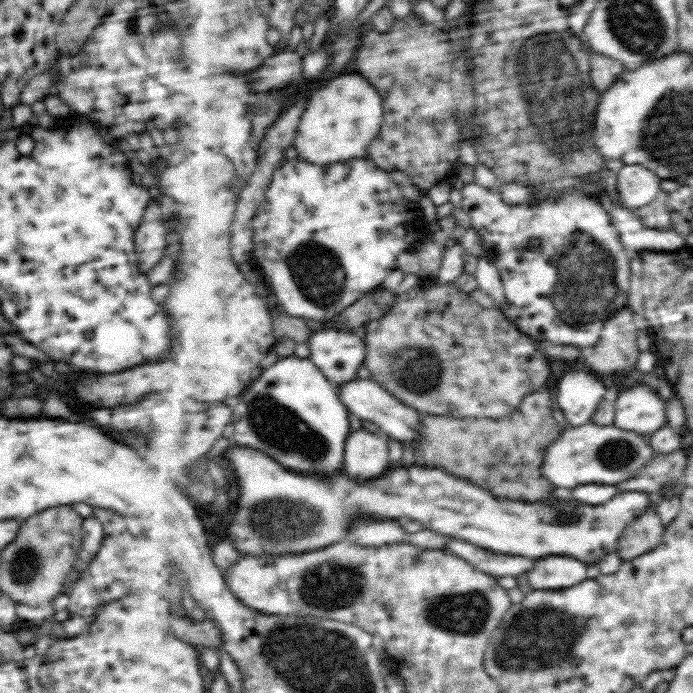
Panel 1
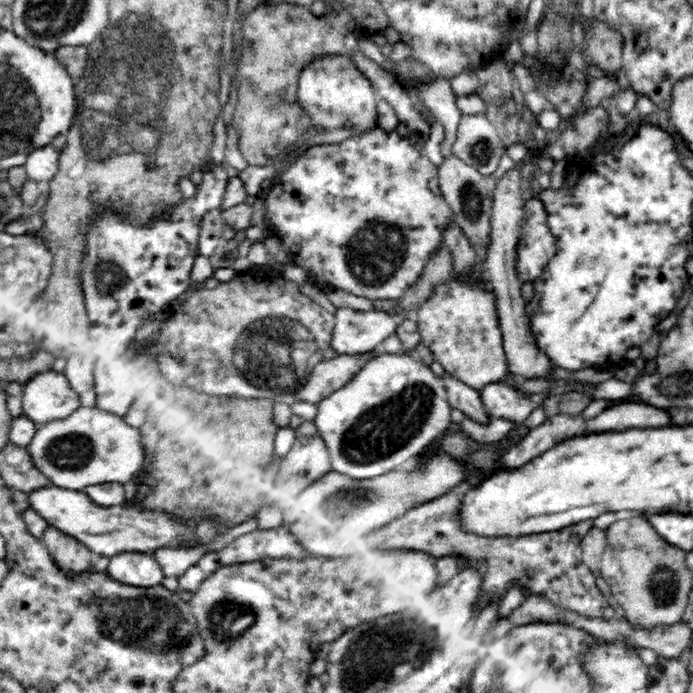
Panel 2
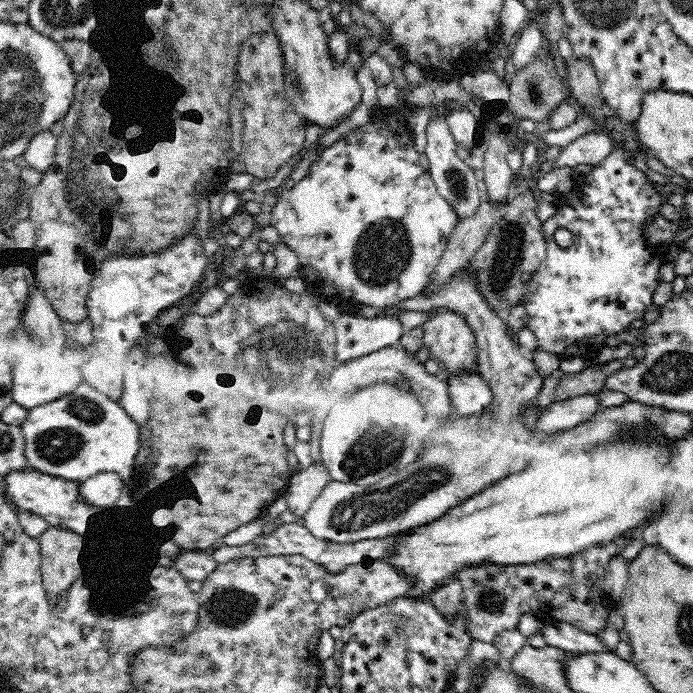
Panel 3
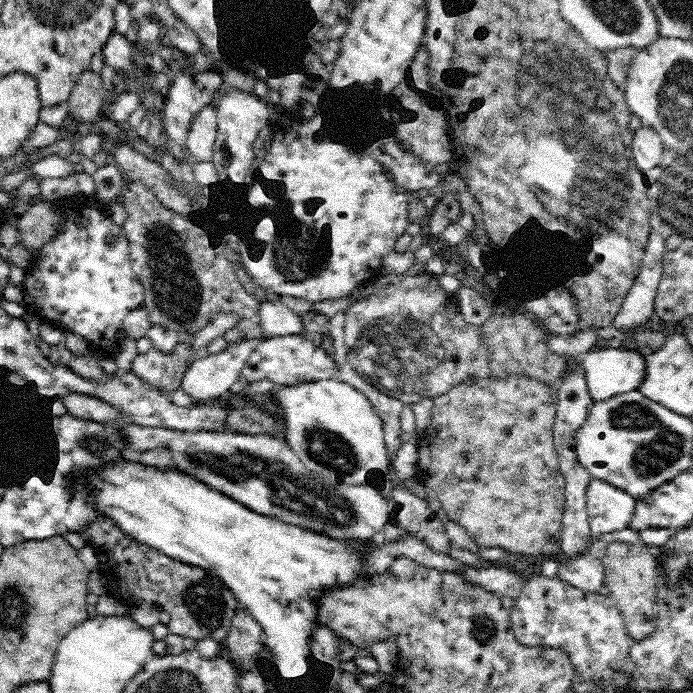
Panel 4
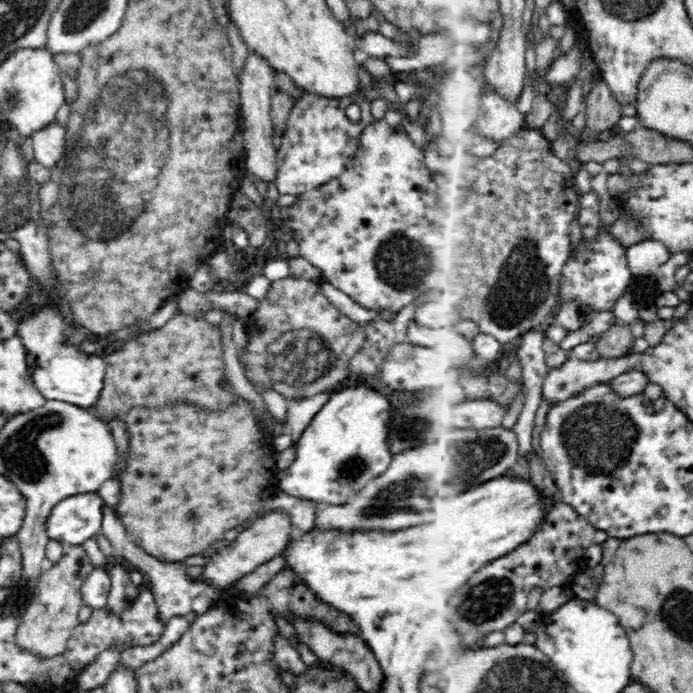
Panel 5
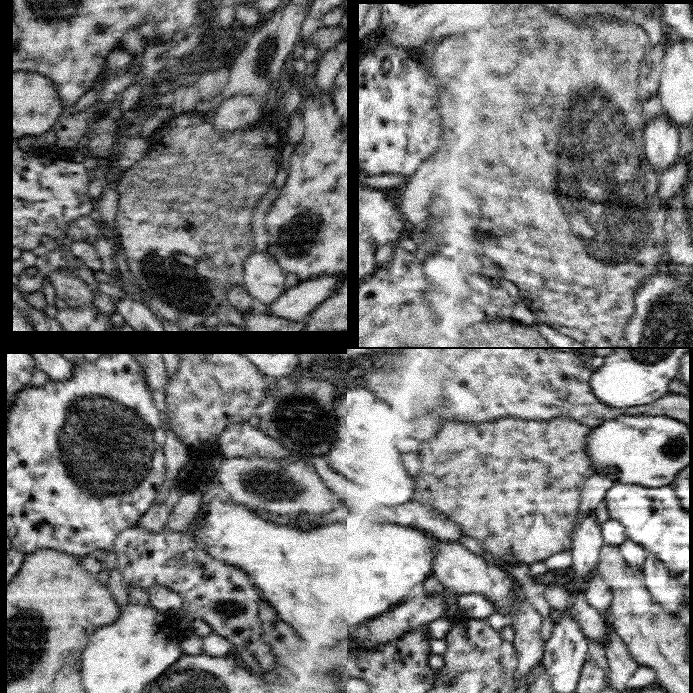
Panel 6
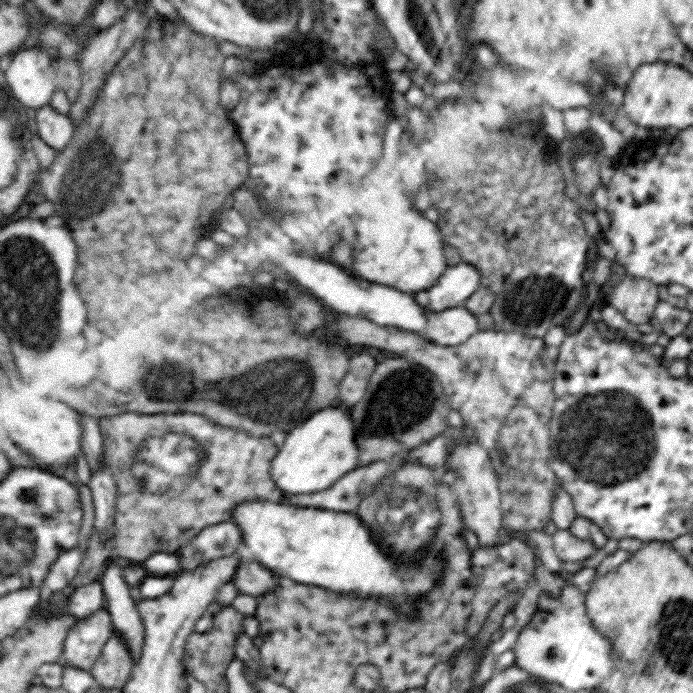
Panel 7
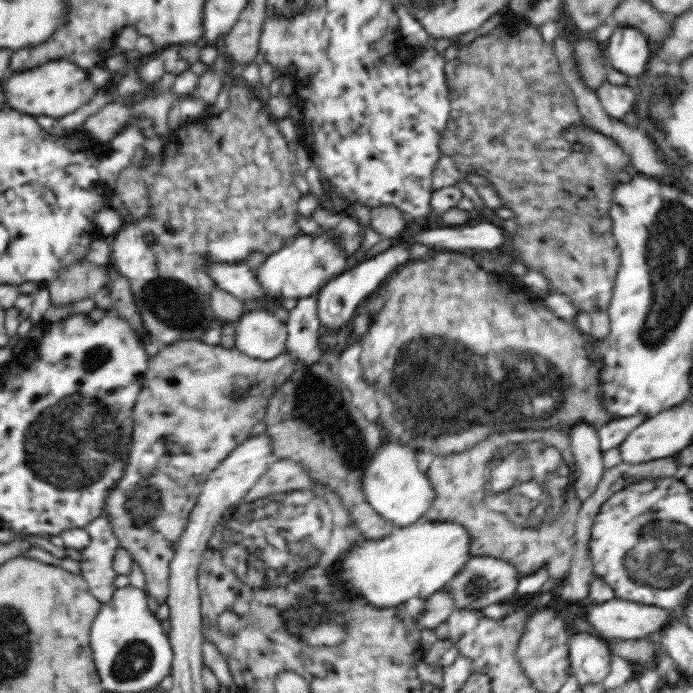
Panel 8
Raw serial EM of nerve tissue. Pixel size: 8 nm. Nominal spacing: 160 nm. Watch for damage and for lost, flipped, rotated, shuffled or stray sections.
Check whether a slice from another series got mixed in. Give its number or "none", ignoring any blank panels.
none

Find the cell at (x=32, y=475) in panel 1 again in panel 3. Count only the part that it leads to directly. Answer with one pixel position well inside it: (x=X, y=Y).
(x=557, y=508)

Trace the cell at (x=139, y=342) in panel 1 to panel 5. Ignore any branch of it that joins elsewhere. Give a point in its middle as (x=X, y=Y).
(x=598, y=275)

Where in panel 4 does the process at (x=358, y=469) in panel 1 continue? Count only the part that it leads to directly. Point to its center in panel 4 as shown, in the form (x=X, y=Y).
(x=415, y=517)

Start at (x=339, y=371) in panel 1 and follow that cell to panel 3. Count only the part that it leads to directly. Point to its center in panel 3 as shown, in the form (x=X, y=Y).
(x=355, y=338)

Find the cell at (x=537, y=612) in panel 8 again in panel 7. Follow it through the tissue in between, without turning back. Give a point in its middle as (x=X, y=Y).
(x=112, y=671)

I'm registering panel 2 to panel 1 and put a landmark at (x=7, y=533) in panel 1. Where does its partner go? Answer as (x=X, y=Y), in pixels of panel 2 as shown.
(x=677, y=536)

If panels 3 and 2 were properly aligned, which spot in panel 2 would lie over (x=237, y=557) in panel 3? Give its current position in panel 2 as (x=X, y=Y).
(x=229, y=571)

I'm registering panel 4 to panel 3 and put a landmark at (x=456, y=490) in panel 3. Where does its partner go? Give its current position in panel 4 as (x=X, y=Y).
(x=232, y=484)

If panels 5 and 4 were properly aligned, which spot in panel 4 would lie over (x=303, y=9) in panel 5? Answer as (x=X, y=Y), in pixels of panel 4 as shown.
(x=389, y=2)

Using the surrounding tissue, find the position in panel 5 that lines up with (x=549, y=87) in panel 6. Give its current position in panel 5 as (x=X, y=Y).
(x=162, y=94)

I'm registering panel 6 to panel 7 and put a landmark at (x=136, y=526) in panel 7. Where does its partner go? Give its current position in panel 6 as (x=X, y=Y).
(x=561, y=531)

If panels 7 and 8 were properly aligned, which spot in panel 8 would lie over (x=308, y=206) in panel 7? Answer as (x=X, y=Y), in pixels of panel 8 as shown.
(x=385, y=183)

